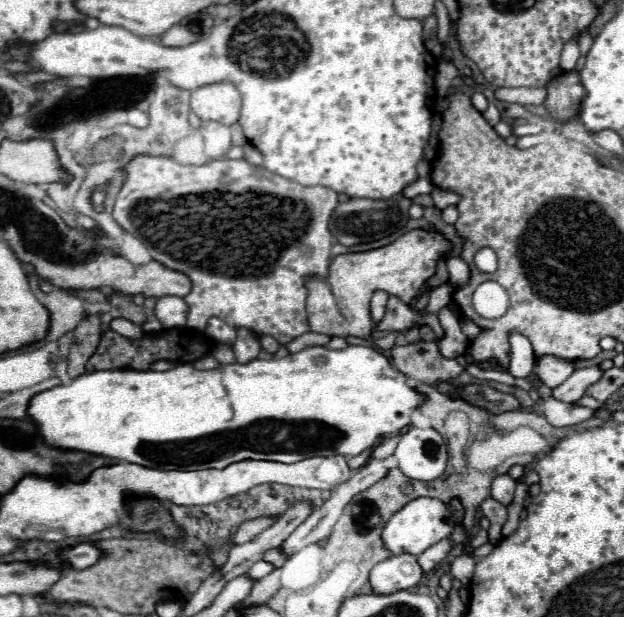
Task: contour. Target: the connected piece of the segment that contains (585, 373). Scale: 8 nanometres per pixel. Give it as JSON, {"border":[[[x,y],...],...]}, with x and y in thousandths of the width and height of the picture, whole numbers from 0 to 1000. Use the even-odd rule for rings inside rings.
{"border":[[[949,593],[949,596],[929,596],[929,600],[920,600],[920,606],[901,619],[897,626],[891,626],[885,632],[885,642],[897,652],[926,652],[939,629],[952,619],[958,619],[965,609],[965,600],[958,593]]]}

